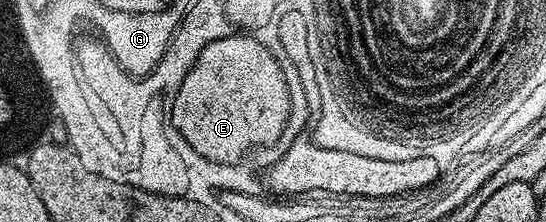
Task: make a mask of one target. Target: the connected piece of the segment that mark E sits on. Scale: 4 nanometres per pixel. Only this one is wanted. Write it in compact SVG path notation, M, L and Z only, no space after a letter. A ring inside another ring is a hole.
M220 34L186 78L171 125L179 138L195 143L203 155L211 155L211 159L235 159L247 143L275 139L279 127L283 127L286 112L287 87L279 79L279 67L267 59L267 51L246 39L227 39ZM231 43L239 43L239 59L247 67L223 67L227 55L231 55ZM223 87L235 87L235 91L222 91Z

